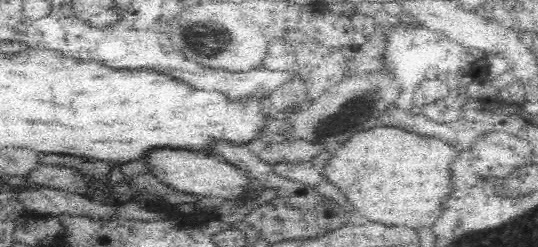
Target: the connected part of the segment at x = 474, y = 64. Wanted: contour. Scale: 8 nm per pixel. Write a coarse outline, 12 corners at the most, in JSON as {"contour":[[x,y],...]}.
{"contour":[[389,21],[385,65],[407,112],[416,86],[439,80],[468,106],[489,54],[440,31]]}

